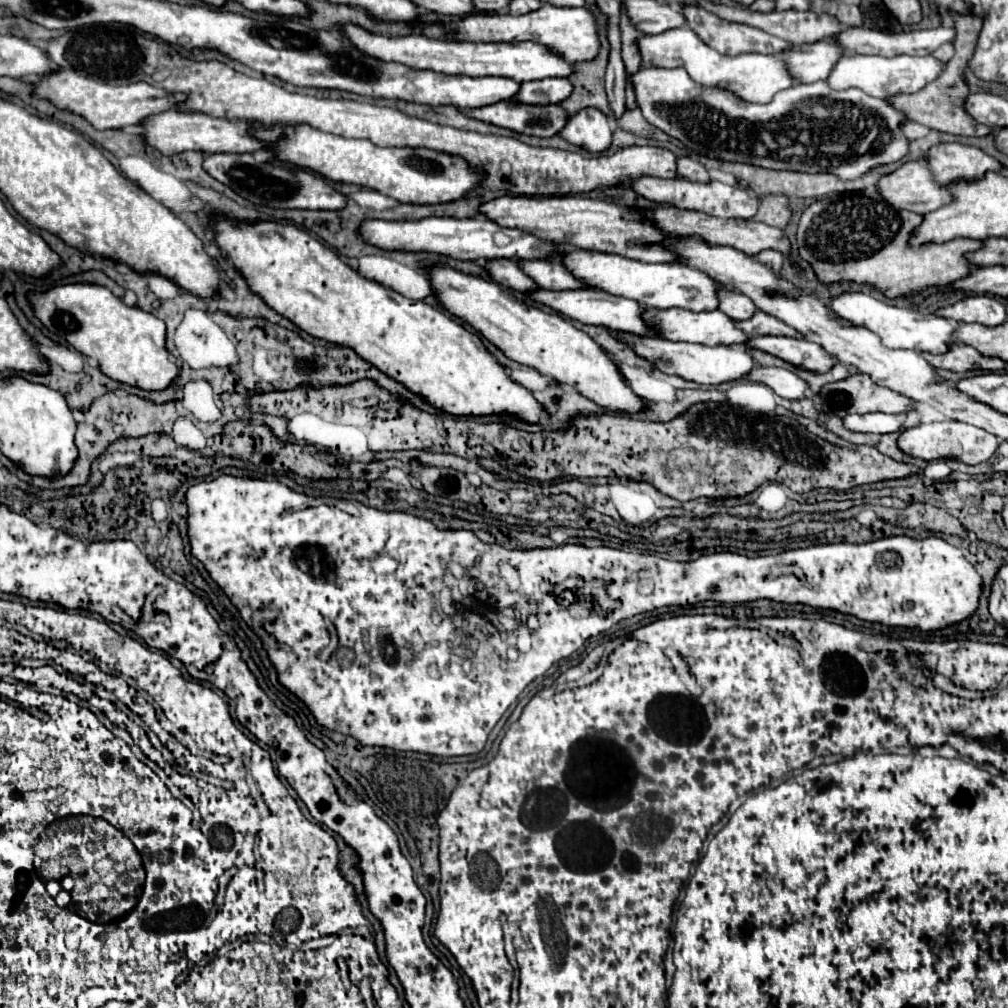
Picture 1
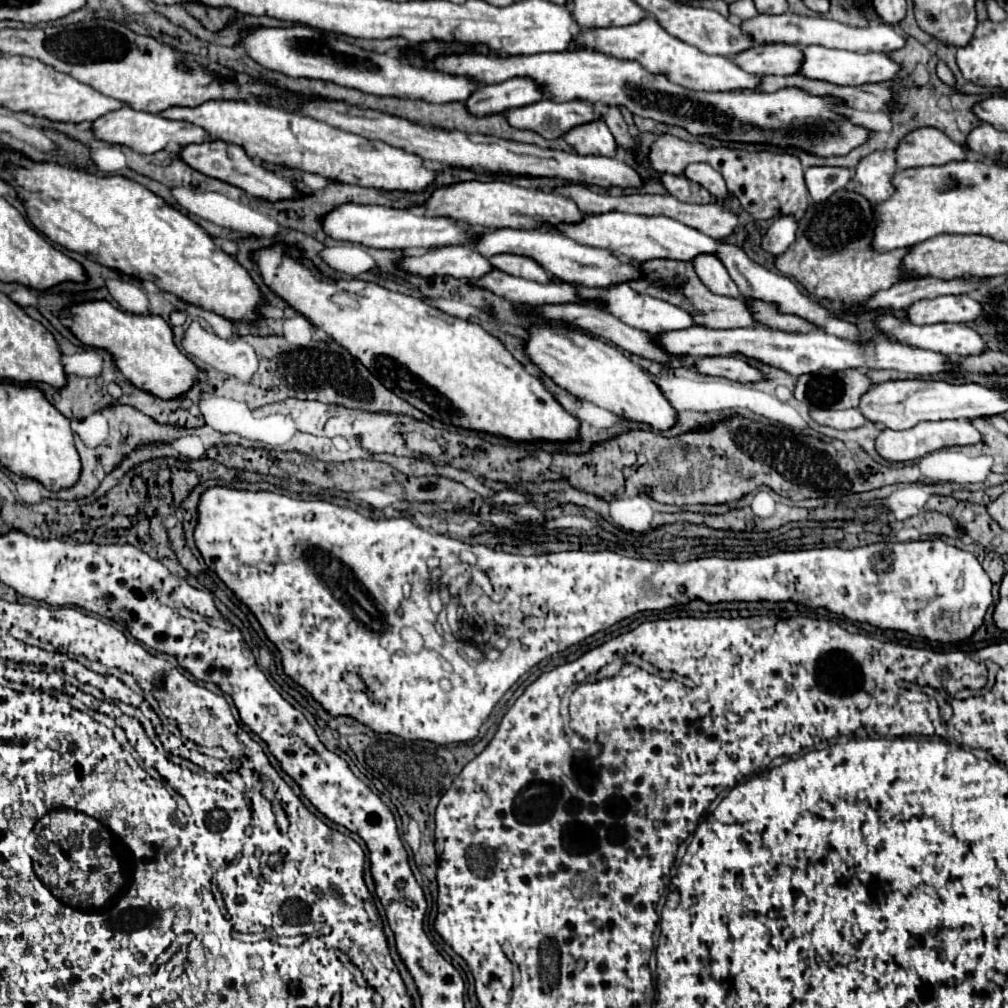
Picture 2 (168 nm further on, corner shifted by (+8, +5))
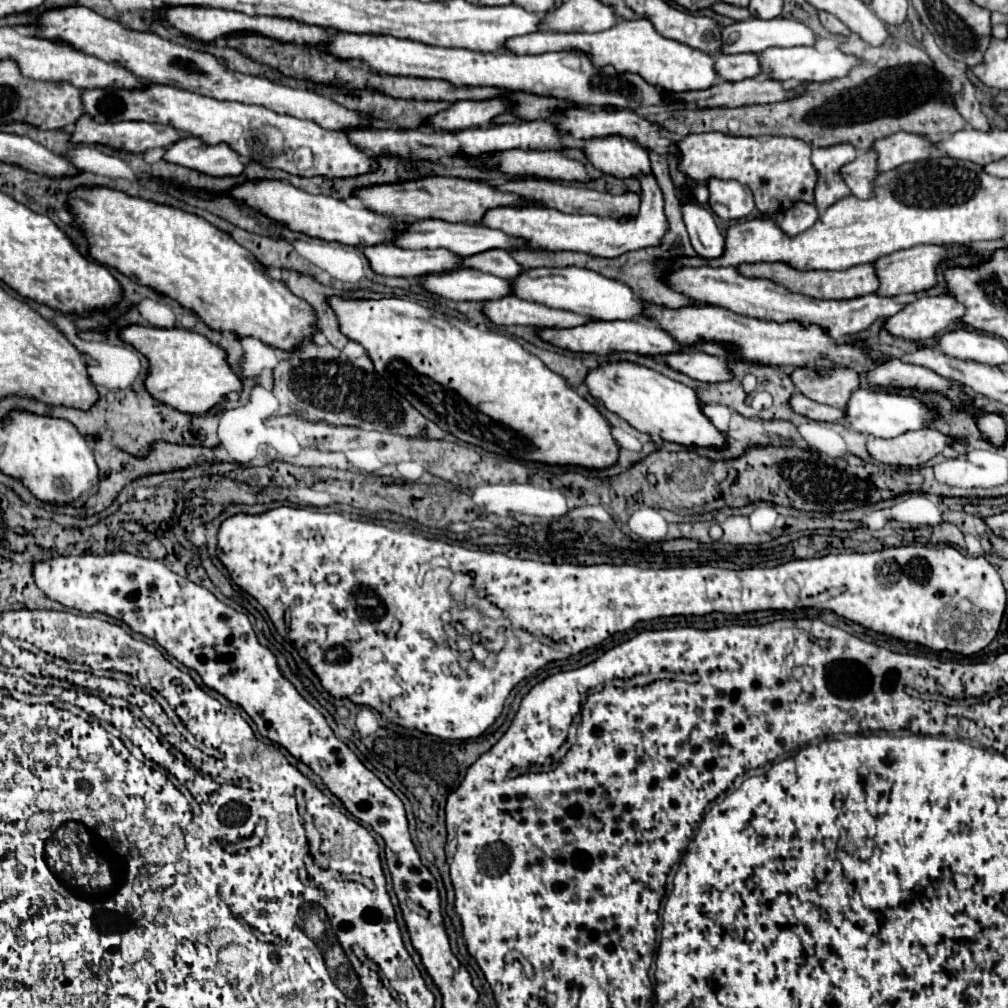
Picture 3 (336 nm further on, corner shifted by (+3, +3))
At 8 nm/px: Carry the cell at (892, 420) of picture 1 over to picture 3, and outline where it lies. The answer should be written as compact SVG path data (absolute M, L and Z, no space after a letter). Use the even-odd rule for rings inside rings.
M794 393L790 397L788 405L794 409L794 413L804 415L804 417L814 419L814 421L830 421L830 423L842 423L844 421L844 411L822 405L818 401L812 401L812 399L804 397L802 393Z

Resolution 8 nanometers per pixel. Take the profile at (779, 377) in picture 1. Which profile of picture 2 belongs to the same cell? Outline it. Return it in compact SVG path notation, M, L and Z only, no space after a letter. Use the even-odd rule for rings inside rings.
M701 357L699 367L695 367L701 375L725 377L731 381L765 381L765 373L743 359L737 357Z

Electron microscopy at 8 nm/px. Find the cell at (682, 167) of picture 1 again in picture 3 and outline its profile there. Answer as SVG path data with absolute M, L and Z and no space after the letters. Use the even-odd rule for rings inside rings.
M708 181L710 189L710 207L722 219L742 219L748 217L756 205L754 195L746 185L738 181Z

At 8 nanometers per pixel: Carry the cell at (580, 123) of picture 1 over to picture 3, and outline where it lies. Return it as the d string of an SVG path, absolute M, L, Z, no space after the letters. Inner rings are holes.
M624 137L588 139L584 153L588 161L604 175L628 179L652 173L648 151L632 141L624 141Z

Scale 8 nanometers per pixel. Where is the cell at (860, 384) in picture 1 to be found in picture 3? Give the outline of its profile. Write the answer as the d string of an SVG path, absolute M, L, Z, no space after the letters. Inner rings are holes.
M794 369L790 379L802 395L832 405L836 409L846 409L852 391L858 389L858 373L844 369Z

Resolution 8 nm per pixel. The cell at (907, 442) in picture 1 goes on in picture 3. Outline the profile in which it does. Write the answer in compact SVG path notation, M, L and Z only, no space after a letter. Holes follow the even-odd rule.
M932 429L908 431L892 439L870 437L866 443L872 459L884 465L894 465L894 467L924 465L948 445L950 445L950 439Z

